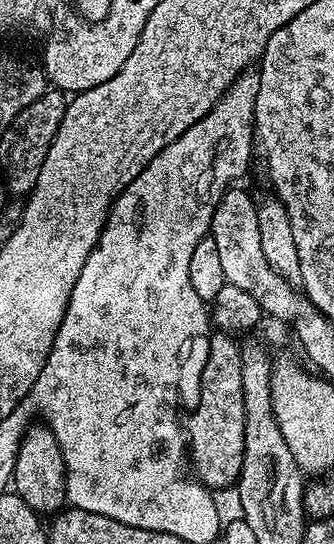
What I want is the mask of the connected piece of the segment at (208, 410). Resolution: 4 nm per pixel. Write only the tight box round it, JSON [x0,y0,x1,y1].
[185,332,245,489]

